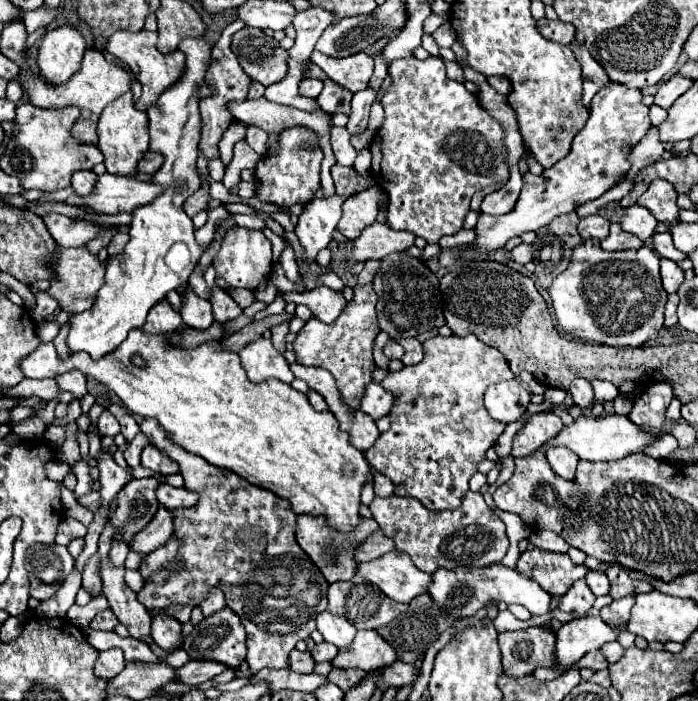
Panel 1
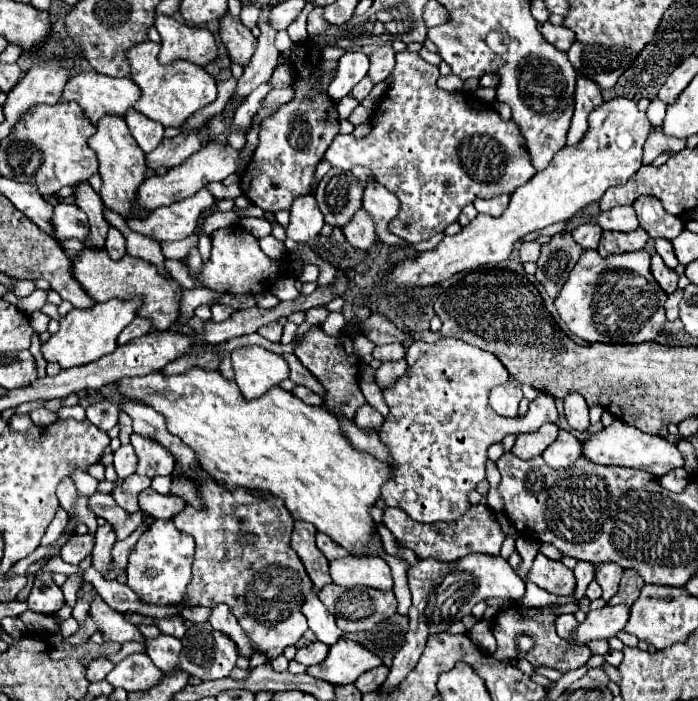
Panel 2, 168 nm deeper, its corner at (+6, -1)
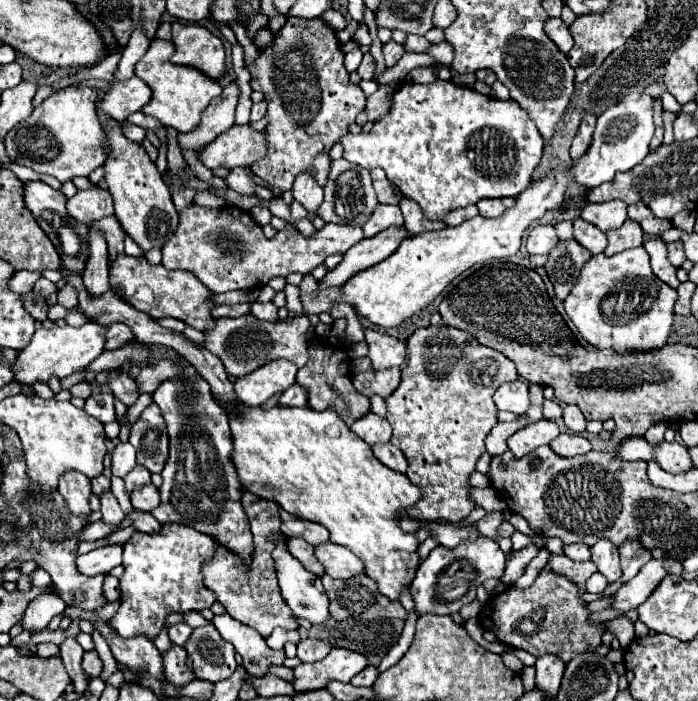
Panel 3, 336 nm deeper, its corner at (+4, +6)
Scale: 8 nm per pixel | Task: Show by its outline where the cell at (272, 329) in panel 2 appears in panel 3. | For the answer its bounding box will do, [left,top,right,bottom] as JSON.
[251,303,279,323]

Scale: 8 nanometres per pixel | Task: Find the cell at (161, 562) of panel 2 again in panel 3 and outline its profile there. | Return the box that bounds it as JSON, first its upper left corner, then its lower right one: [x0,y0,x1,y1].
[109,523,217,639]

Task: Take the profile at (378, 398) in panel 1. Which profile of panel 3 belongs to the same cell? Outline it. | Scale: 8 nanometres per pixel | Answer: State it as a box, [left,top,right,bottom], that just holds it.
[351,411,391,445]

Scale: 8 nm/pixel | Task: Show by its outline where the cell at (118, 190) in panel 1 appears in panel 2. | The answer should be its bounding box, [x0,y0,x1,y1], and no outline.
[137,142,239,210]

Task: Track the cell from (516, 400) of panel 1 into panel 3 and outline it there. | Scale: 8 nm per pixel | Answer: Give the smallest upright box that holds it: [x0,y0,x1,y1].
[493,379,529,415]

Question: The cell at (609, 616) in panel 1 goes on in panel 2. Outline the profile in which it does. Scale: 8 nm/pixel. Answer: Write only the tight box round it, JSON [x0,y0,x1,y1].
[609,568,643,604]

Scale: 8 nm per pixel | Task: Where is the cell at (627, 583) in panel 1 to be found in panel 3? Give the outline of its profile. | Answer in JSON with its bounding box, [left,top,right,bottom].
[591,541,621,581]

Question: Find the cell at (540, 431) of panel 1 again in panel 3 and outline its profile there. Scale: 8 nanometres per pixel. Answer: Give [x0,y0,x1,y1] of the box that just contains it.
[507,421,561,457]

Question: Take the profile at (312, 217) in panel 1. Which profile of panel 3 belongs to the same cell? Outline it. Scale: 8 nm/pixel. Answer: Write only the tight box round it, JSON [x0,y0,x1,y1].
[293,173,323,215]

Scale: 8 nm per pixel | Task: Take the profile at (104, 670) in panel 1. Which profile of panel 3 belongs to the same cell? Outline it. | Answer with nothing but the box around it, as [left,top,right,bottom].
[81,651,103,677]

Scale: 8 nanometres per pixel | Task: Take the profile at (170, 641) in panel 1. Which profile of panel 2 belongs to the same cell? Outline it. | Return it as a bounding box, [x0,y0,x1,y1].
[147,634,181,674]

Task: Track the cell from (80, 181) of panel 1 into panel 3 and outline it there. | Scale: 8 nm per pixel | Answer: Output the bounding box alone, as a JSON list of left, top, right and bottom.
[83,227,109,293]

